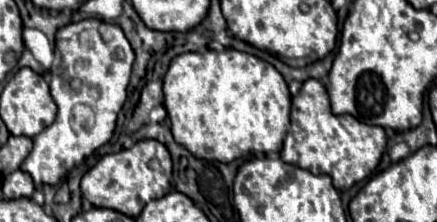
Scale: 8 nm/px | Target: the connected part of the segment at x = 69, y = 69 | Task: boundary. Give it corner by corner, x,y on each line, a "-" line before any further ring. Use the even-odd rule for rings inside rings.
87,19
59,29
49,83
51,97
59,109
57,119
33,139
33,151
21,165
21,171
29,173
35,185
57,185
73,165
81,163
111,139
117,113
127,99
133,61
133,49
117,25
-
93,89
97,95
93,95

